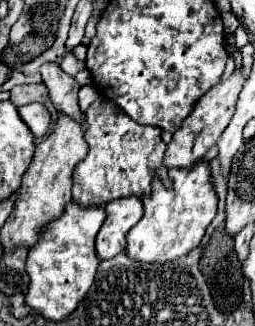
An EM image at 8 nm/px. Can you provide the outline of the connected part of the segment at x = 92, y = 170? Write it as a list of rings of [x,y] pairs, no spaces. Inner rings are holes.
[[[99,96],[95,104],[85,112],[85,140],[89,144],[89,154],[77,164],[73,172],[73,202],[85,208],[105,208],[111,200],[137,196],[143,198],[151,190],[151,166],[153,174],[159,174],[165,188],[171,188],[171,178],[163,164],[165,142],[161,140],[161,130],[157,126],[141,126],[133,122],[119,106],[109,98]]]

